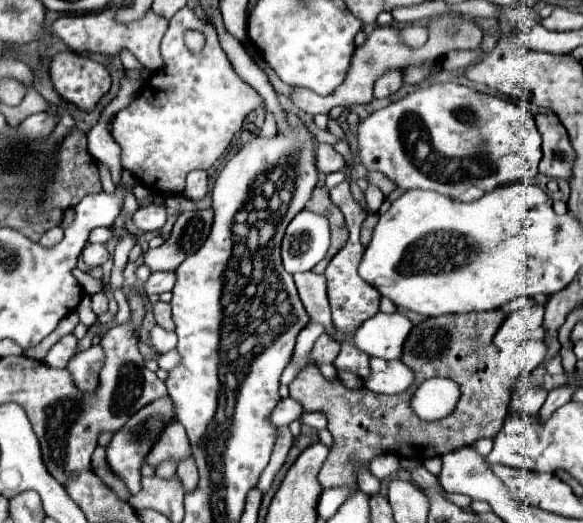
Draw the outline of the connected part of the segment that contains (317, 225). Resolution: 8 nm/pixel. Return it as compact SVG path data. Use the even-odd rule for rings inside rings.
M301 210L287 226L283 238L281 258L285 270L289 274L311 270L325 258L329 240L329 220L319 212Z

